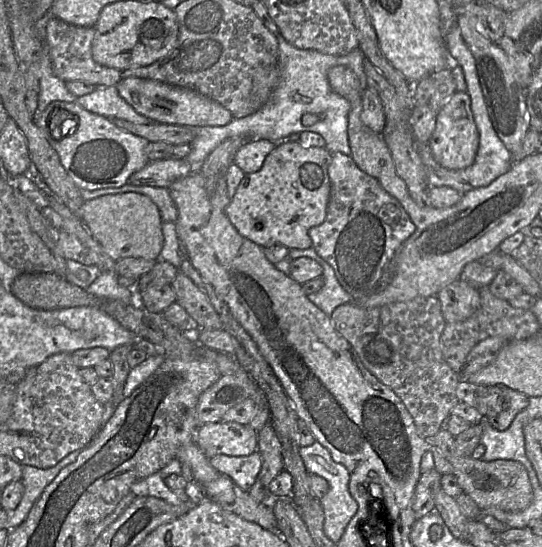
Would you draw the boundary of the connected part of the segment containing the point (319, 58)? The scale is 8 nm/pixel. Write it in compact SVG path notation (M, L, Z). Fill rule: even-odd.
M280 33L276 35L278 41L278 70L279 80L267 103L256 112L241 119L232 119L225 126L196 127L194 139L190 143L190 153L185 158L193 167L197 168L206 157L223 141L229 138L243 138L245 141L269 140L274 143L285 141L293 134L314 132L321 135L325 141L325 148L330 153L340 152L351 156L348 140L349 102L335 93L327 79L327 72L331 67L343 65L350 68L359 79L362 90L367 88L364 72L365 56L360 49L354 49L346 55L334 56L316 50L299 49L291 45ZM304 114L317 116L317 121L304 126L301 118Z

